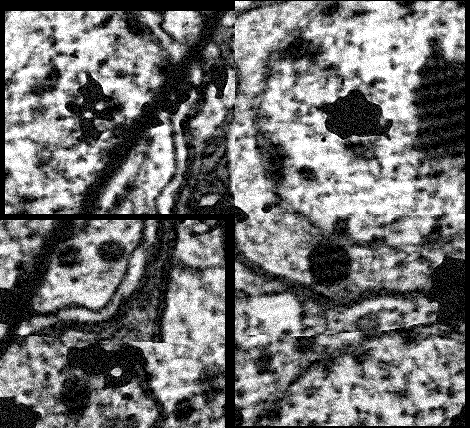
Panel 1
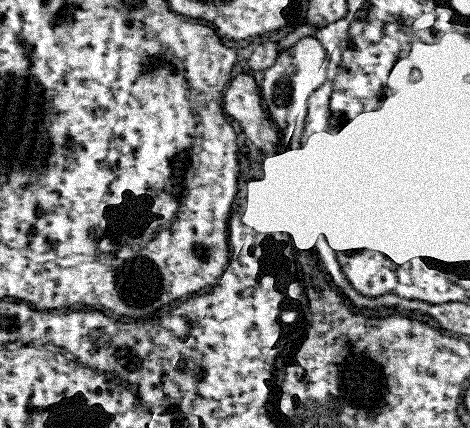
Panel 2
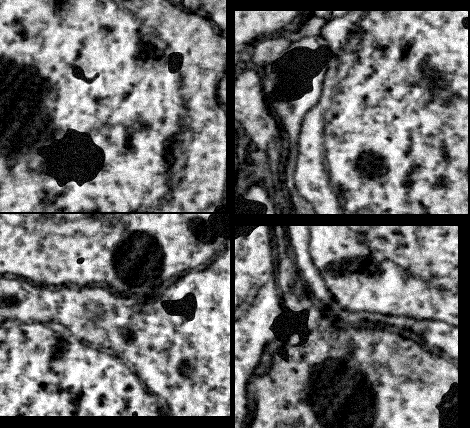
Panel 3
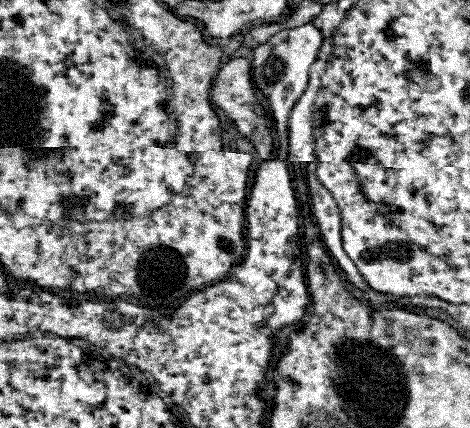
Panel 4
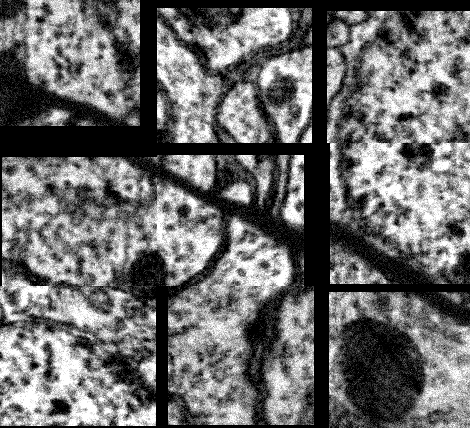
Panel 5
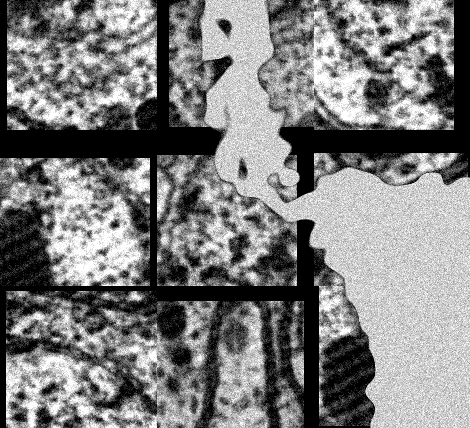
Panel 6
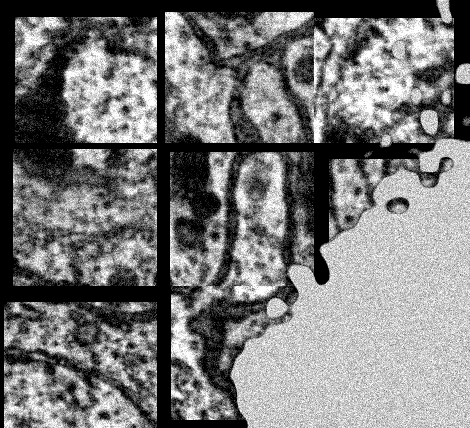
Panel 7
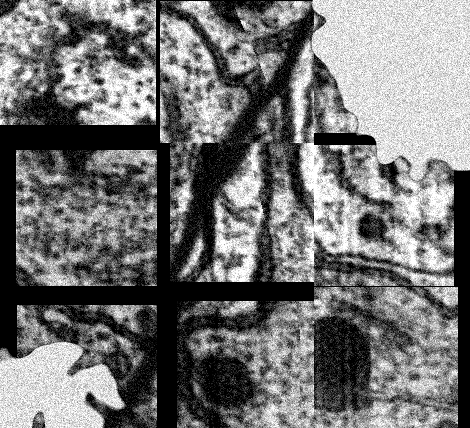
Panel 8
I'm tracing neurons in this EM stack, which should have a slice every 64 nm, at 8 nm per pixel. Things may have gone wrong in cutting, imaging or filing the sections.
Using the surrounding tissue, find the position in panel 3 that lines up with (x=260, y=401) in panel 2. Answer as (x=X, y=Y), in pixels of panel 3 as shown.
(x=242, y=424)

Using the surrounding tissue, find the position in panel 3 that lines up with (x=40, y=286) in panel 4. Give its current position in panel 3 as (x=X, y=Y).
(x=18, y=274)

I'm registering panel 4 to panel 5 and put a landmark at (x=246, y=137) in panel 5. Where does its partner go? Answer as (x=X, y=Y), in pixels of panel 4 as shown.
(x=241, y=112)

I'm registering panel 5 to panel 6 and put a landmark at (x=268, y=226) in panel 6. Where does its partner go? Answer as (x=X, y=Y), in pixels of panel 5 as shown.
(x=446, y=99)

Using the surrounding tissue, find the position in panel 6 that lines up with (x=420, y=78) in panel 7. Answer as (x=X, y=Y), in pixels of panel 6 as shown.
(x=264, y=215)

